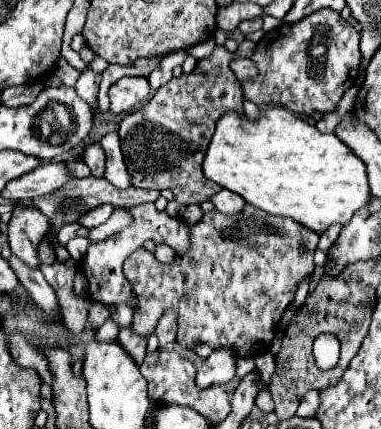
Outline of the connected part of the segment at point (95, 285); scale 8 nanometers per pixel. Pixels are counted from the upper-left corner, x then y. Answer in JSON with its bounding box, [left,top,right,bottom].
[81,204,189,306]

